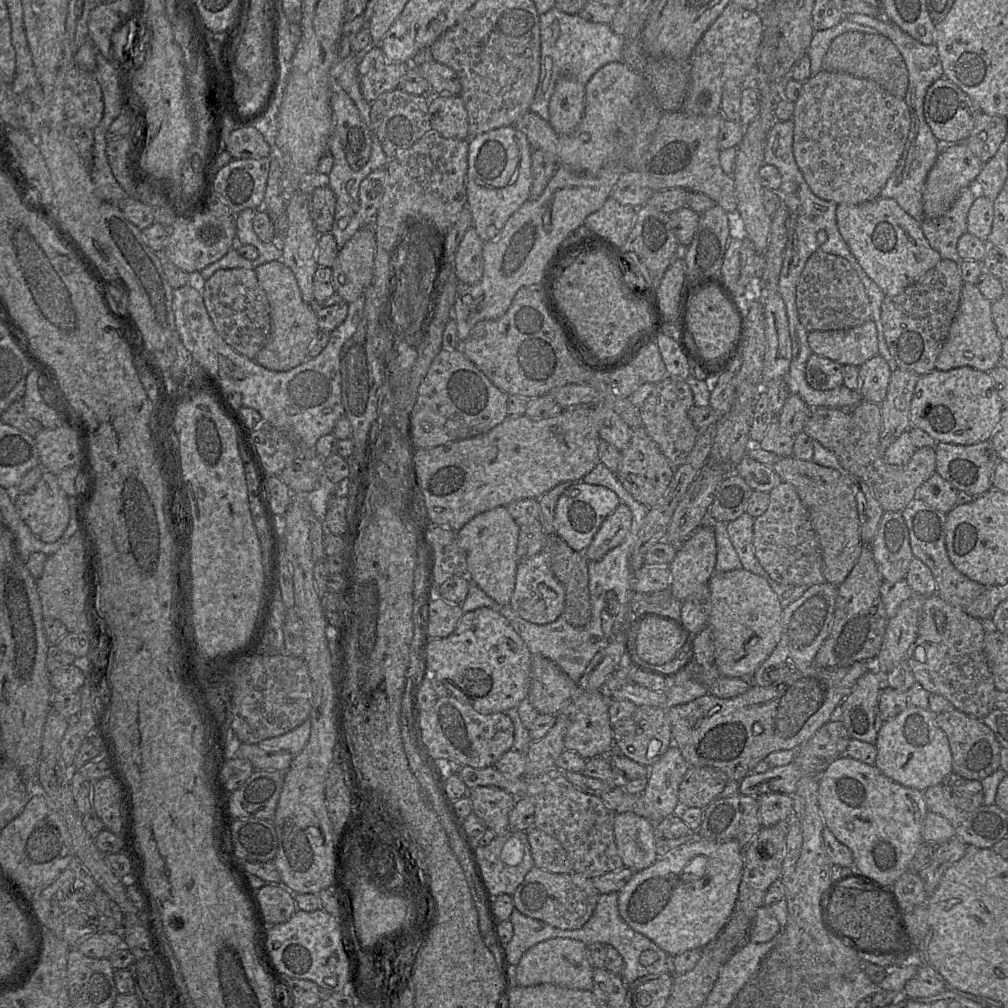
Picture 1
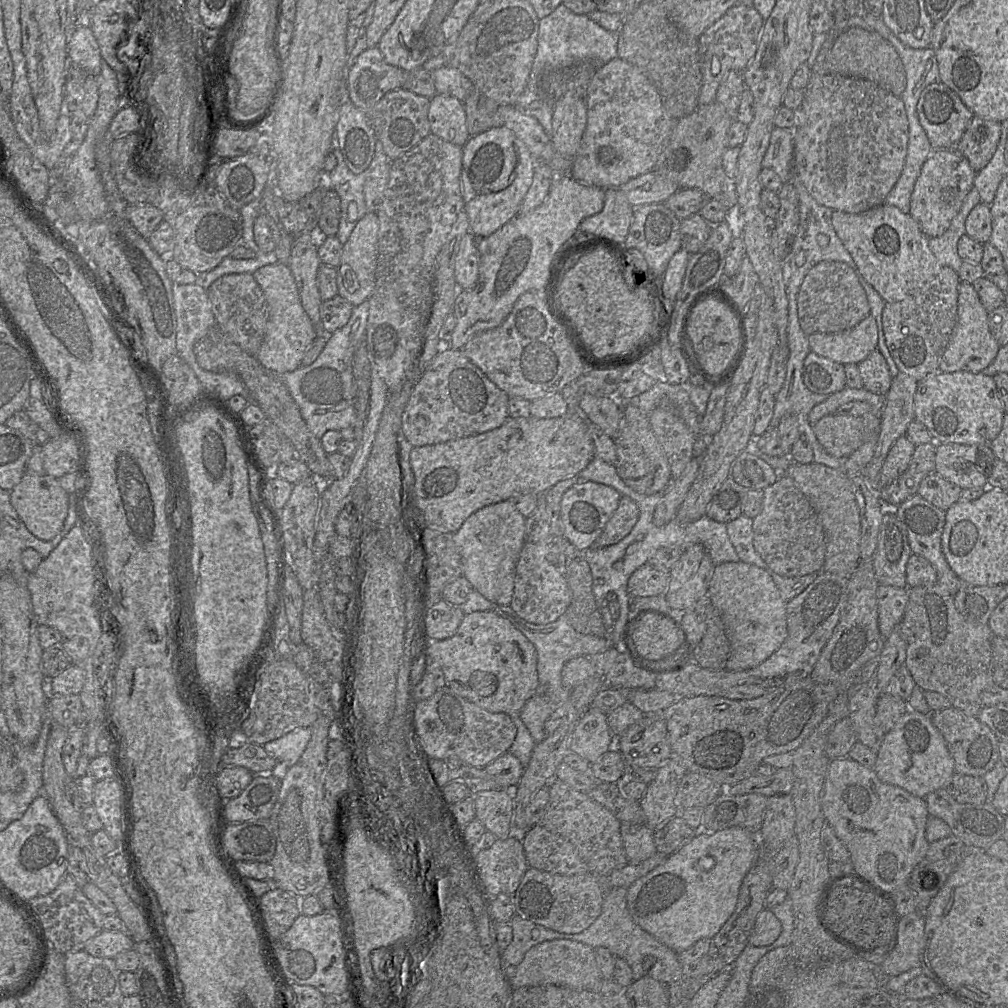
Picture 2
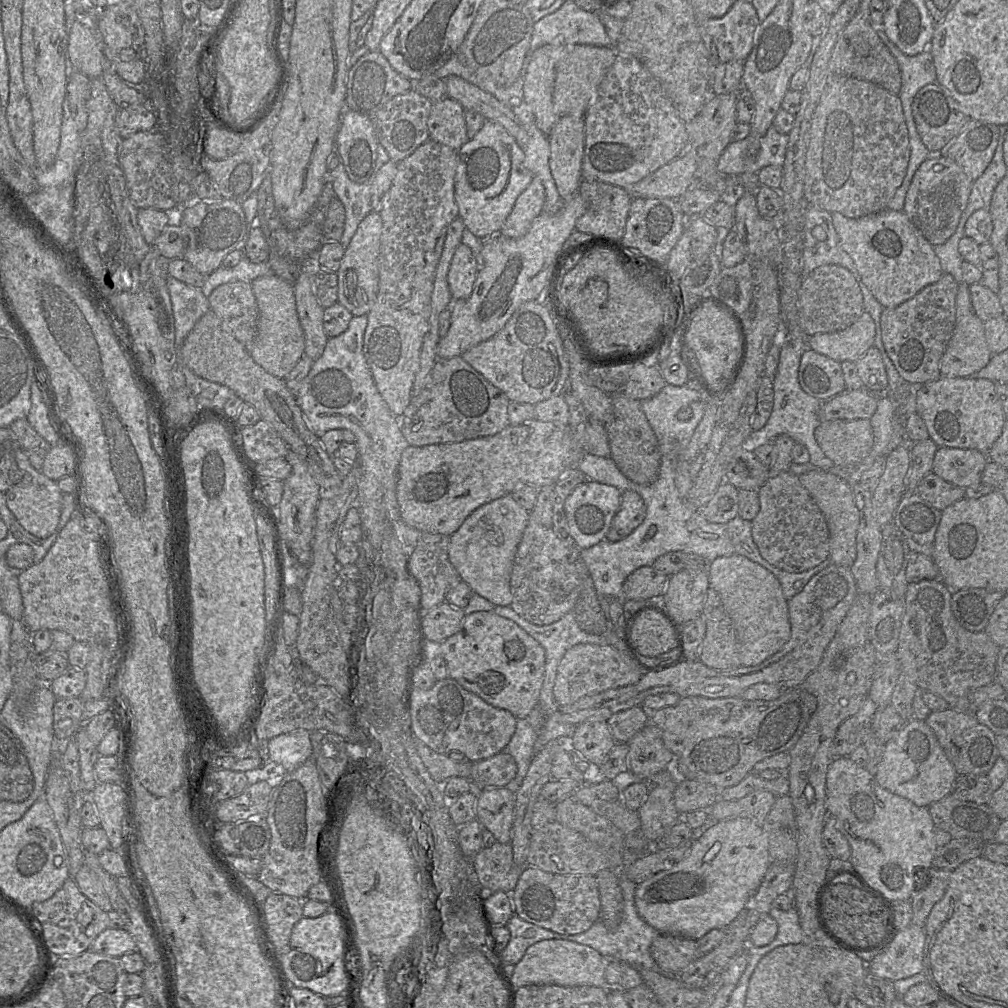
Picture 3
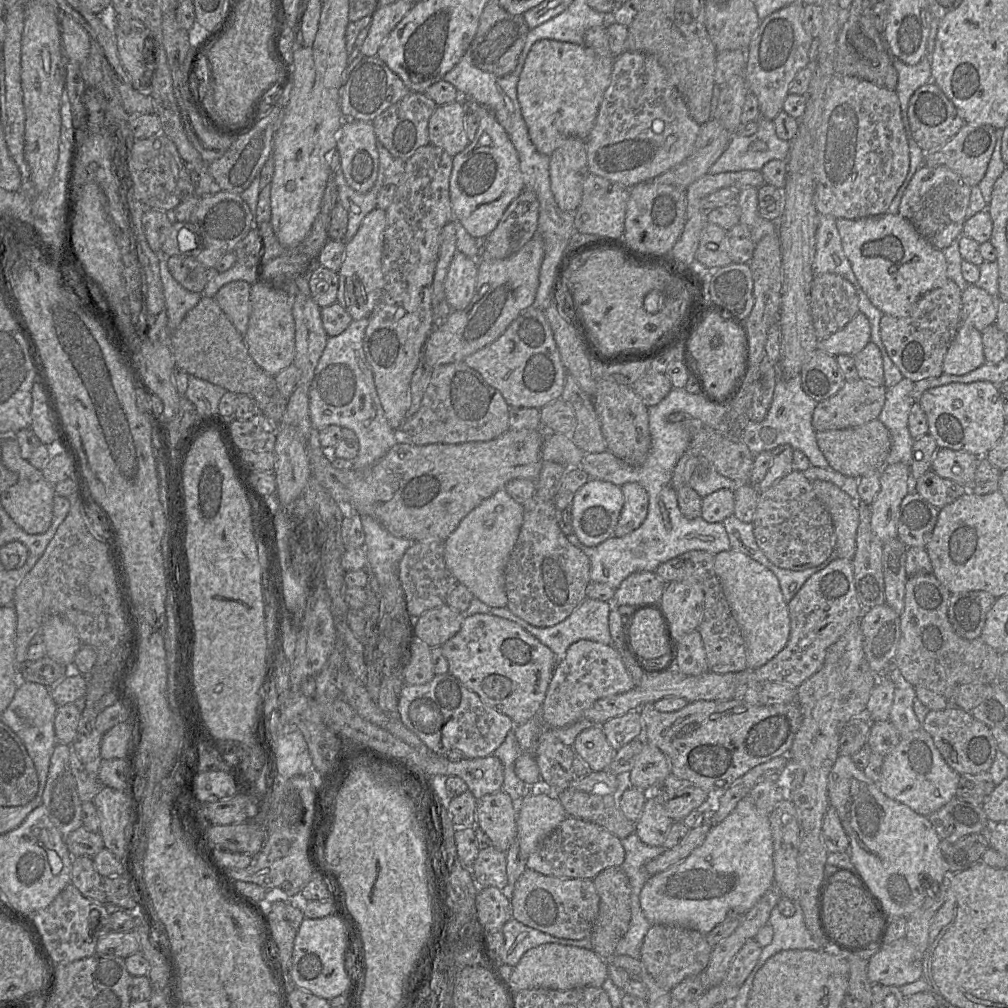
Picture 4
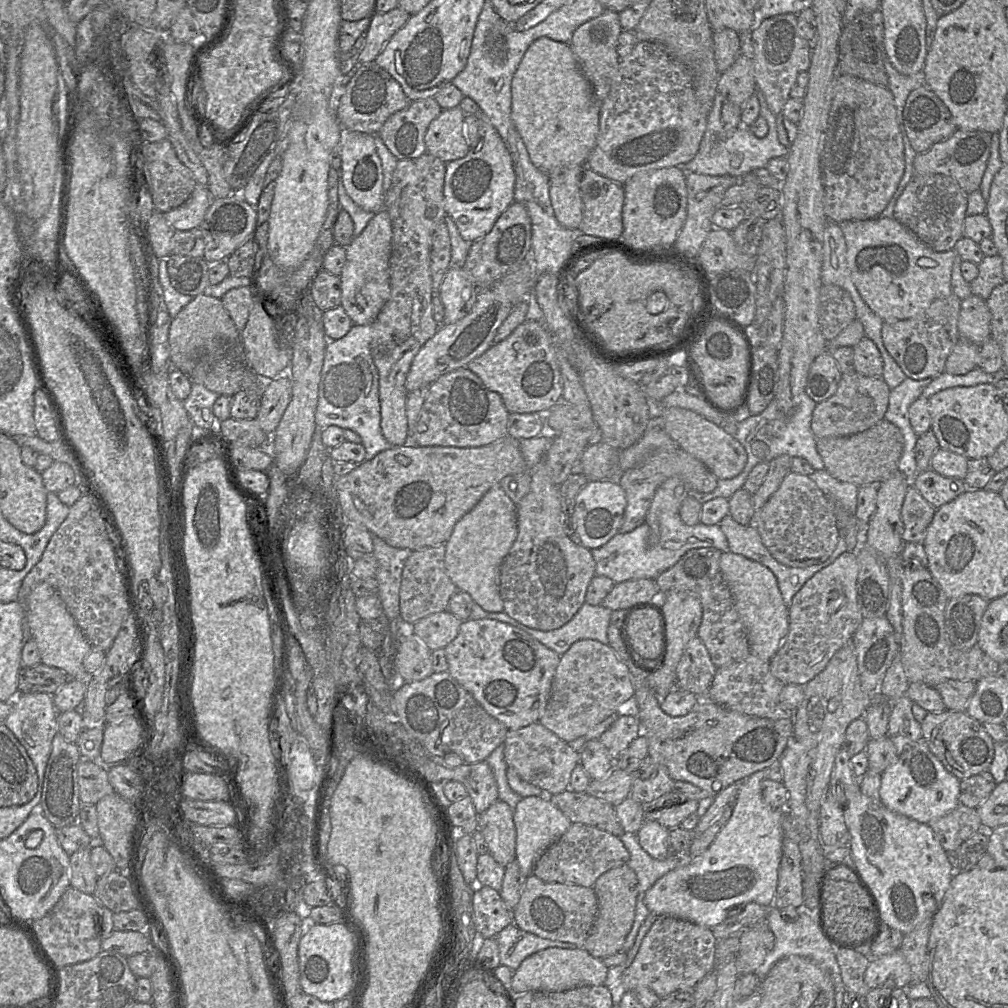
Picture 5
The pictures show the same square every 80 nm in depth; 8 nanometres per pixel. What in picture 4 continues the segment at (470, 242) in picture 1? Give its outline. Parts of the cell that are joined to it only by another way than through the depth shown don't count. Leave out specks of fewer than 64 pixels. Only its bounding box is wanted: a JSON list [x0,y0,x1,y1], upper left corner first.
[445,251,478,310]

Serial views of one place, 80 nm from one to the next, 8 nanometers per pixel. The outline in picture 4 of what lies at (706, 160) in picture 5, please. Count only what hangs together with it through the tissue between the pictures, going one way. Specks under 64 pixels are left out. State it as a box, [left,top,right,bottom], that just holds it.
[708,115,790,174]

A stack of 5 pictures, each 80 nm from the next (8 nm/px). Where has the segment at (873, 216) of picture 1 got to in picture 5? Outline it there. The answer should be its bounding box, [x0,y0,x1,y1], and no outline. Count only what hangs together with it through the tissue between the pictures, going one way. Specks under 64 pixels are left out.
[839,217,957,322]

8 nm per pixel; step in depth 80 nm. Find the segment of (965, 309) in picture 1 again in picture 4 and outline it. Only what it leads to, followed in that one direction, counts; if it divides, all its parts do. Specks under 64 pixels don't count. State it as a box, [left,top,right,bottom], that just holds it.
[943,323,985,375]

